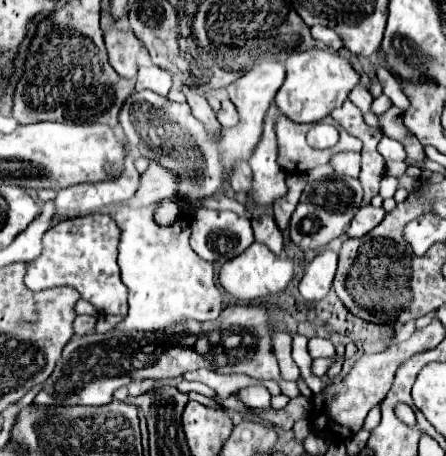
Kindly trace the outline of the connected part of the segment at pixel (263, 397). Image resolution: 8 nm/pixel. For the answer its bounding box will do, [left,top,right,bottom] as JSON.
[236,386,270,410]

